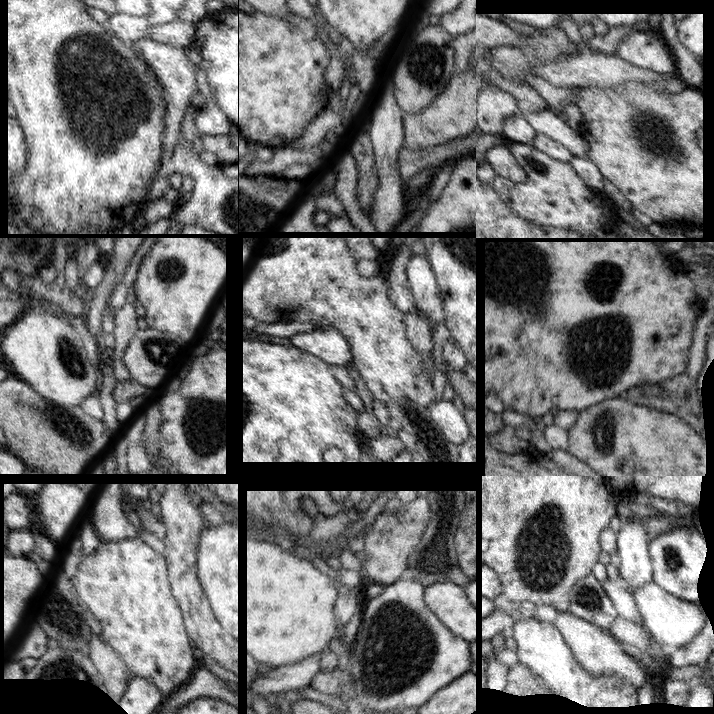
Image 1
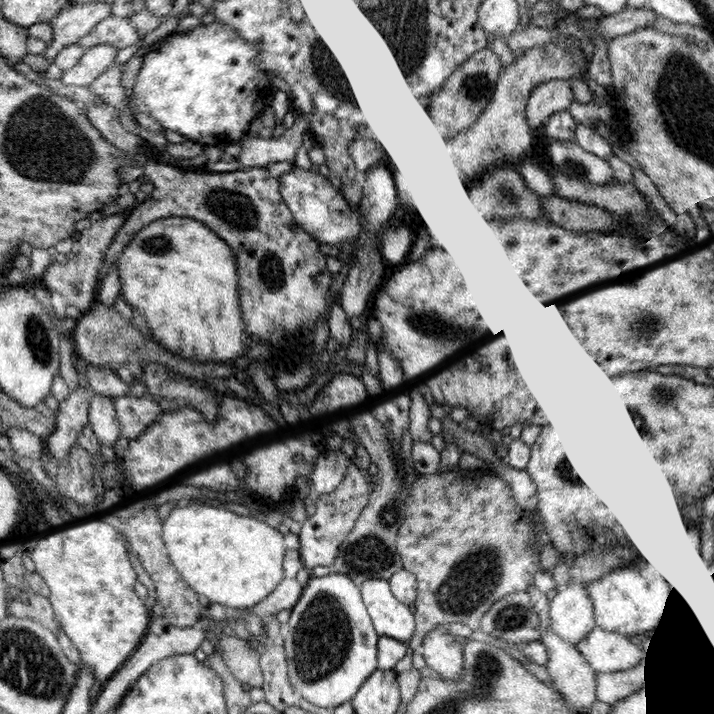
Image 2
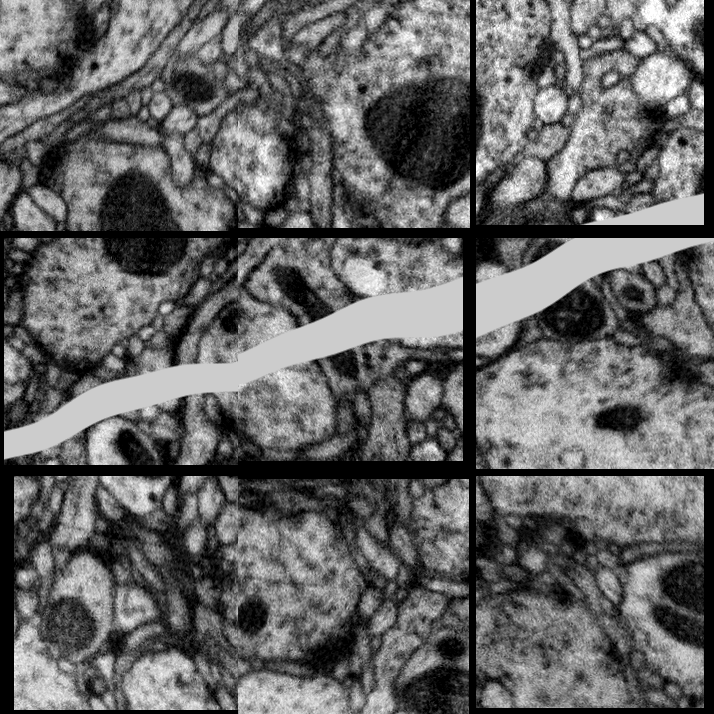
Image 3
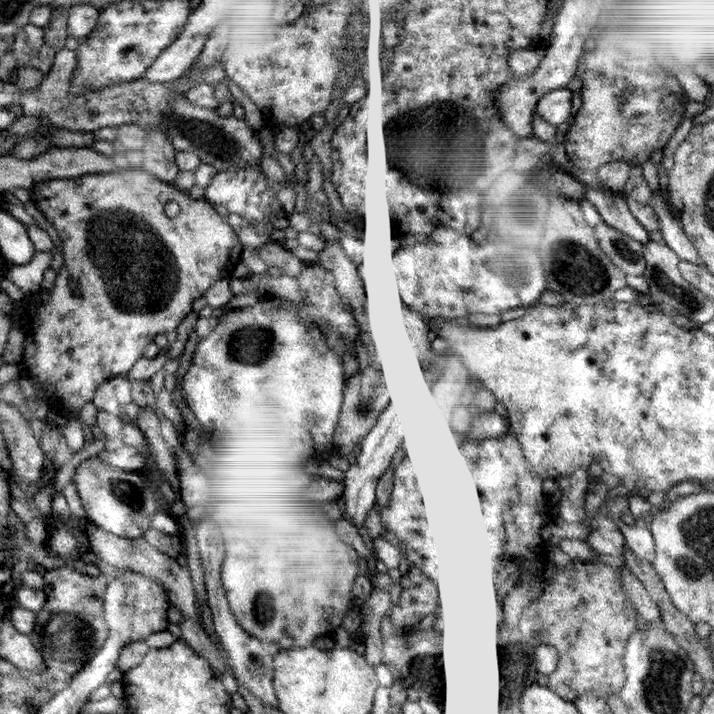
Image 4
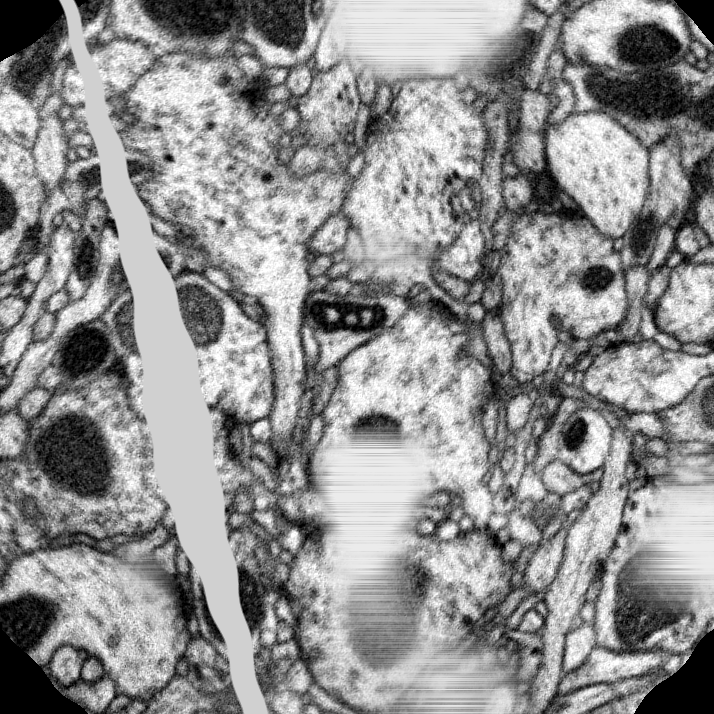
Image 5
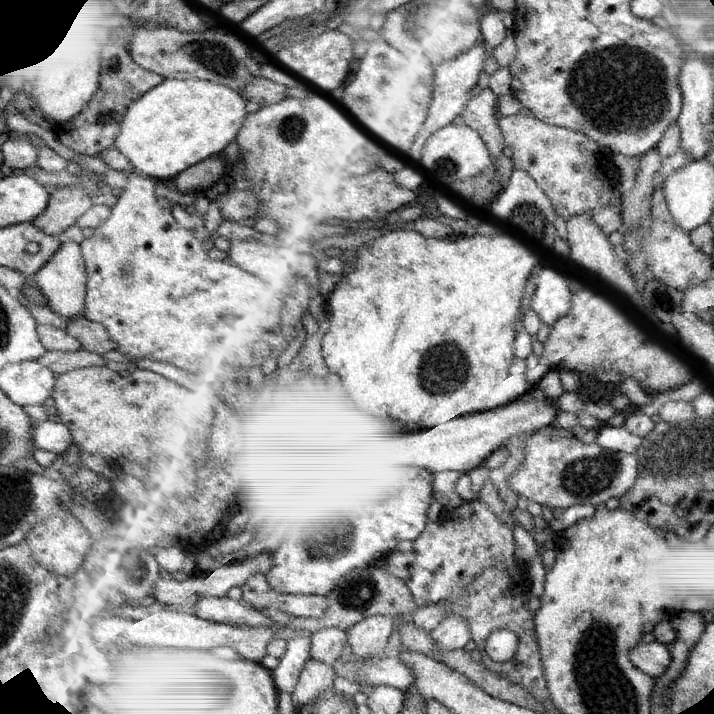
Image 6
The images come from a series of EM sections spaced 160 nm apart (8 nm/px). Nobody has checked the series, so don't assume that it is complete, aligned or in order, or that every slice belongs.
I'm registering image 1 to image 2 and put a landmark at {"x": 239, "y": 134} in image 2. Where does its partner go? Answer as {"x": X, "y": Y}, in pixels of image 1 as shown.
{"x": 284, "y": 140}

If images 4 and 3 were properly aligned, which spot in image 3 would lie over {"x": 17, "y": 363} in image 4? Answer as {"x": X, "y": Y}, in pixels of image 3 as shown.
{"x": 32, "y": 318}

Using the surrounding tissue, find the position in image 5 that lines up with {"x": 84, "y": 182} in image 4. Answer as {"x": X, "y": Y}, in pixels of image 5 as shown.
{"x": 354, "y": 706}

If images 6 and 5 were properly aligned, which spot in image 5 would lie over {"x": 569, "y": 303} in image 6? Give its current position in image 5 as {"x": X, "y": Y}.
{"x": 422, "y": 550}

